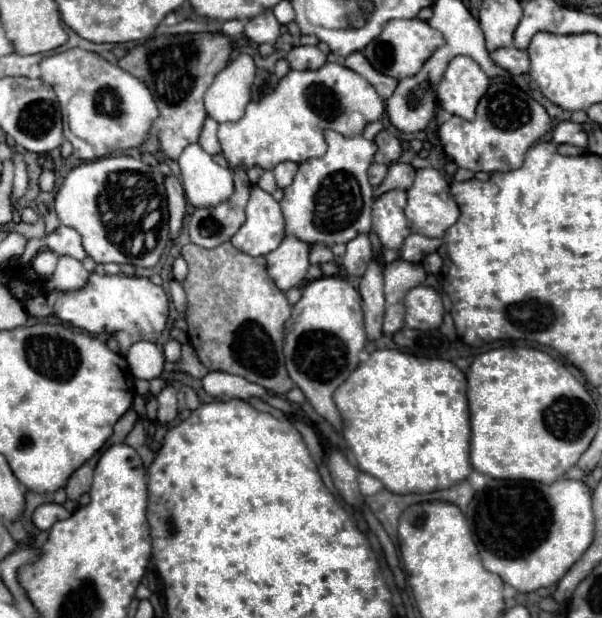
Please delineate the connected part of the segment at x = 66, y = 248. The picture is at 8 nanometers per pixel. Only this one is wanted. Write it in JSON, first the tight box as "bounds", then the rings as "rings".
{"bounds":[20,226,86,261],"rings":[[[60,226],[54,233],[42,237],[42,239],[30,239],[26,245],[24,255],[20,257],[20,261],[28,261],[32,259],[40,249],[48,247],[59,255],[70,255],[78,261],[82,261],[86,257],[86,251],[80,243],[80,237],[74,229],[66,226]]]}

